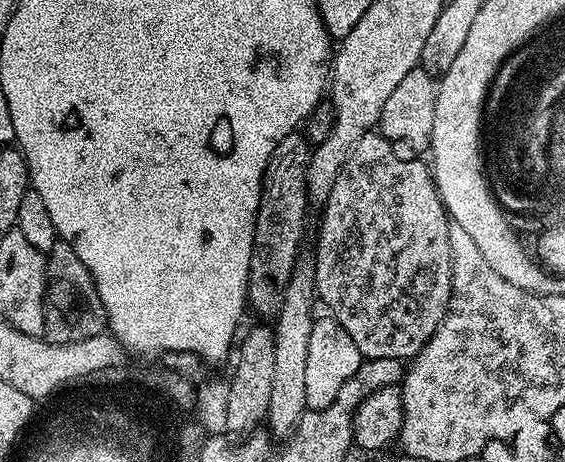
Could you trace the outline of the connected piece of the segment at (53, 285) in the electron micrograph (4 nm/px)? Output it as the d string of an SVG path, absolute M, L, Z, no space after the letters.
M56 239L53 250L46 253L47 258L47 294L43 305L45 326L43 336L52 344L76 344L85 338L104 335L107 328L105 306L97 286L91 281L91 272L77 258L71 241Z

